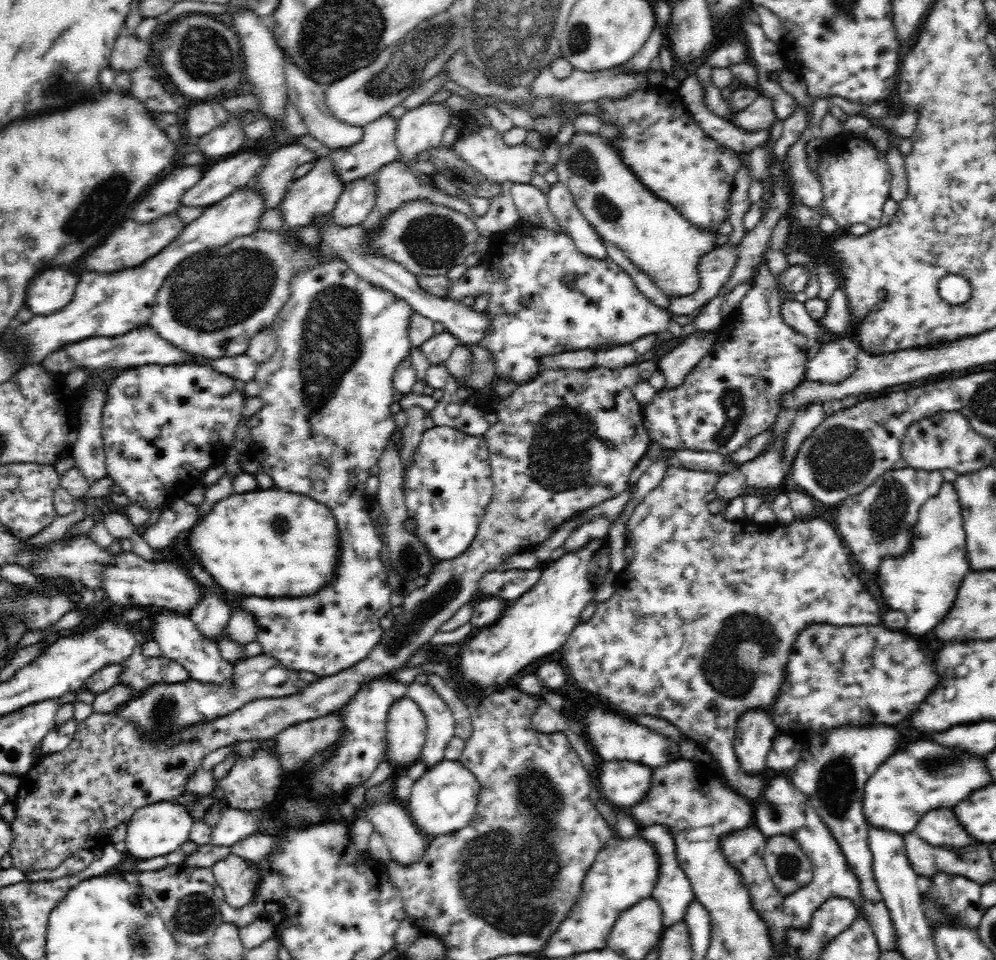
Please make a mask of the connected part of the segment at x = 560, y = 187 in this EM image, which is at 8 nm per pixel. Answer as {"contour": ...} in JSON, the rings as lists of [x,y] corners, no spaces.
{"contour":[[[560,181],[550,185],[548,193],[548,206],[550,211],[556,215],[561,226],[564,226],[572,237],[575,247],[589,256],[599,259],[606,259],[606,249],[592,226],[587,222],[581,210],[575,205],[570,189]]]}

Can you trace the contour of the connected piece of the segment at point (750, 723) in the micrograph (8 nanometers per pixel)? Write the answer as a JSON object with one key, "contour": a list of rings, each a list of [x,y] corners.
{"contour":[[[746,710],[737,718],[737,734],[734,740],[734,751],[742,770],[750,773],[760,772],[766,766],[767,754],[773,744],[773,738],[778,734],[771,714],[766,710]]]}

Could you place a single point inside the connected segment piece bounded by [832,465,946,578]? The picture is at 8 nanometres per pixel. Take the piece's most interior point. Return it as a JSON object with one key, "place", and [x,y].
{"place":[876,523]}

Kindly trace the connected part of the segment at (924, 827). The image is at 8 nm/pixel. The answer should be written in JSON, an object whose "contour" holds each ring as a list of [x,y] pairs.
{"contour":[[[940,808],[930,810],[918,822],[914,832],[920,835],[930,846],[948,848],[957,852],[966,852],[974,848],[979,840],[968,834],[968,831],[958,822],[952,809]]]}

